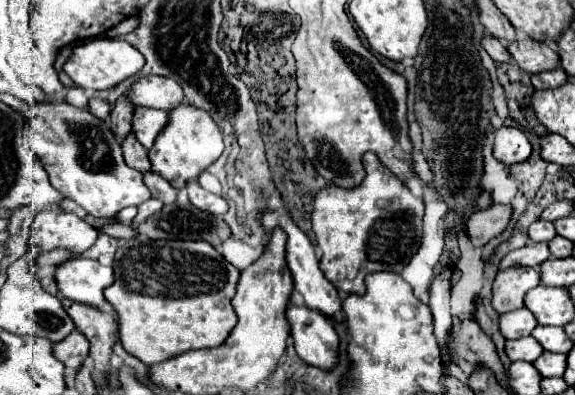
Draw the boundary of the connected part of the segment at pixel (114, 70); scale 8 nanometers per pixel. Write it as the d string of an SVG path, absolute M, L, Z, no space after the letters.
M99 38L99 40L89 40L79 46L75 46L73 54L67 58L63 64L63 72L81 88L91 88L91 90L103 90L119 84L121 80L133 76L143 68L143 54L133 48L131 44L125 44L125 40L113 40L113 38Z

